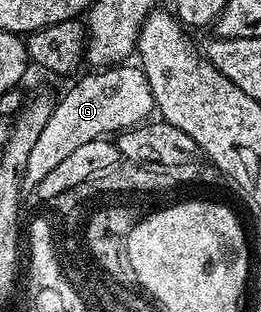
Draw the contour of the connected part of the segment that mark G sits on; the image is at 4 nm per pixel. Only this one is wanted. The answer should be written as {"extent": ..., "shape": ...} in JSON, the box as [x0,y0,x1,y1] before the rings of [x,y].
{"extent":[24,64,155,189],"shape":[[[117,64],[115,67],[92,71],[78,80],[62,97],[55,102],[50,120],[46,121],[41,136],[26,160],[24,174],[25,188],[35,189],[38,181],[55,169],[68,154],[74,153],[81,145],[103,137],[128,130],[145,122],[155,110],[150,83],[138,65]]]}

